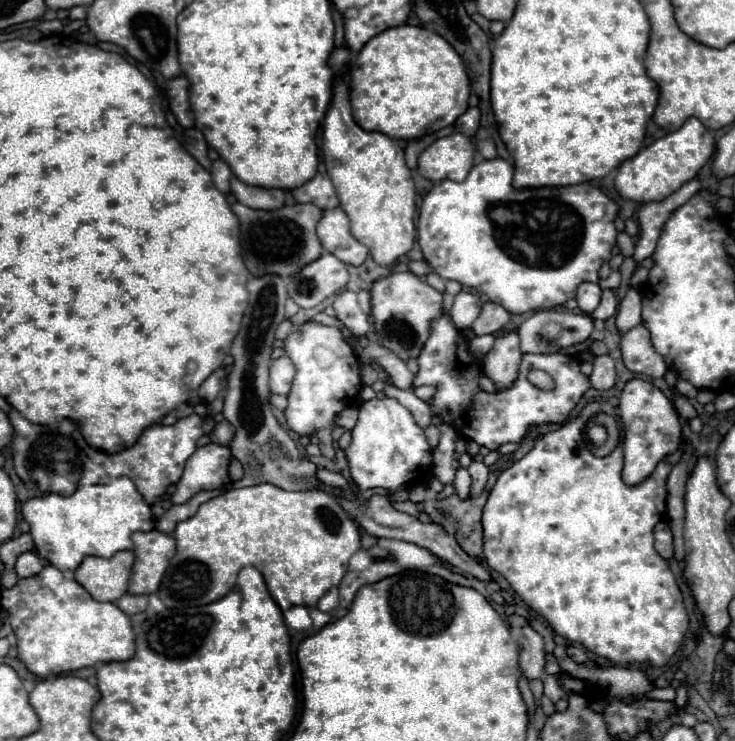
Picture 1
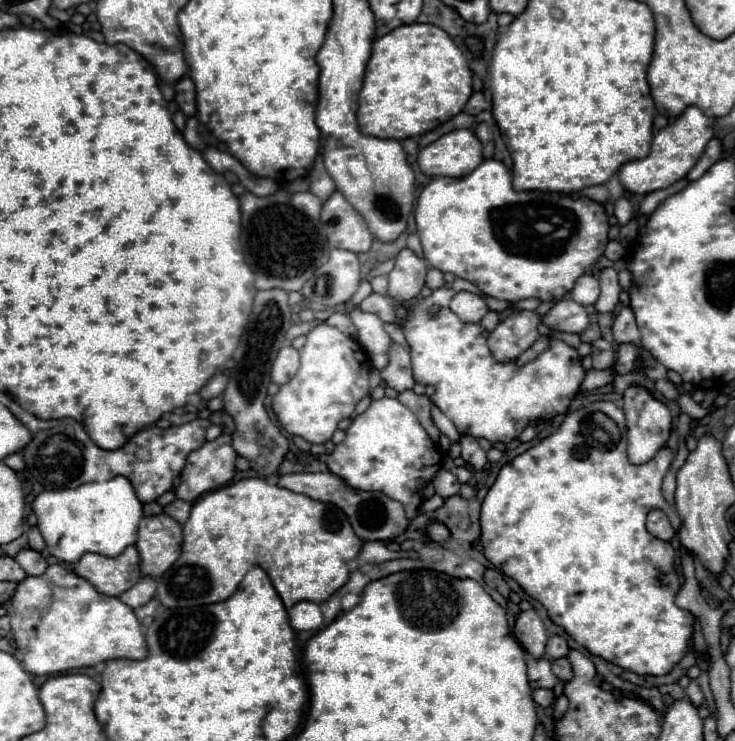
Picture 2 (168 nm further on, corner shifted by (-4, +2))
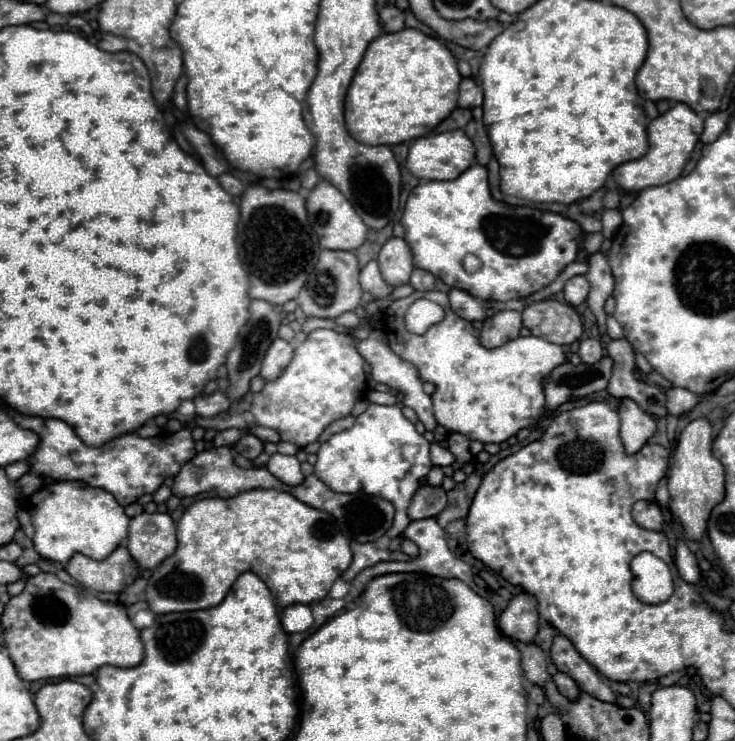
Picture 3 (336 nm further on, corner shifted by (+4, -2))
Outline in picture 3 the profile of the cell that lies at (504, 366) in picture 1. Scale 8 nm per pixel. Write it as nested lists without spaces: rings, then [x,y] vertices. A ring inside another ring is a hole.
[[[502,310],[484,320],[484,326],[480,330],[480,344],[484,348],[496,348],[506,344],[508,340],[514,340],[520,336],[522,328],[522,316],[520,312]]]

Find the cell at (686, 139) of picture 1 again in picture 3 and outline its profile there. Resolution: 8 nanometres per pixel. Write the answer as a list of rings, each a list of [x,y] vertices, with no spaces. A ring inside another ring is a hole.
[[[676,102],[668,112],[656,116],[648,124],[648,142],[650,148],[640,160],[630,160],[618,166],[618,172],[614,170],[614,180],[626,190],[626,192],[640,192],[648,186],[660,186],[668,184],[674,178],[678,178],[690,160],[692,150],[696,148],[696,142],[700,140],[700,134],[704,130],[704,120],[686,104]]]

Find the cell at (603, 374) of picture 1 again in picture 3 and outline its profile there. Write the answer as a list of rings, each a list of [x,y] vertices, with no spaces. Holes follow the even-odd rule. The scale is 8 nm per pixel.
[[[584,338],[584,340],[580,342],[578,356],[582,358],[584,364],[596,364],[596,362],[604,356],[602,342],[600,342],[598,338]]]

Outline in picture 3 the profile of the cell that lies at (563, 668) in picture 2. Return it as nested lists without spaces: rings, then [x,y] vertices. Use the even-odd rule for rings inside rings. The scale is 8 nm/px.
[[[558,672],[556,676],[554,676],[554,682],[556,682],[556,686],[558,686],[558,690],[560,690],[560,694],[562,696],[566,696],[568,700],[578,700],[578,696],[580,696],[580,688],[578,688],[578,684],[568,676],[568,674],[562,674],[562,672]]]

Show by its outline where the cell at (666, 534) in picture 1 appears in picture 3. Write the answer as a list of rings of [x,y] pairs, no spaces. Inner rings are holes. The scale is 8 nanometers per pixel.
[[[638,500],[632,506],[632,516],[642,528],[648,528],[648,530],[660,530],[662,528],[662,522],[664,522],[662,510],[654,502],[656,500]]]

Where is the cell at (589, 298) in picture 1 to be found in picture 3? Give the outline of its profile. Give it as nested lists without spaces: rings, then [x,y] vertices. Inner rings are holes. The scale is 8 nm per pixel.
[[[574,276],[574,278],[570,278],[570,280],[566,282],[566,286],[564,286],[564,298],[566,298],[566,302],[572,304],[572,306],[582,304],[582,302],[586,300],[588,292],[590,292],[590,284],[588,284],[586,276]]]

